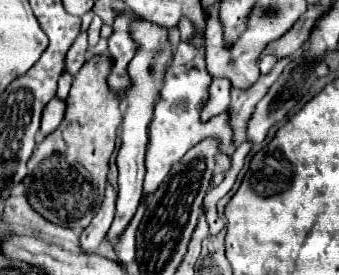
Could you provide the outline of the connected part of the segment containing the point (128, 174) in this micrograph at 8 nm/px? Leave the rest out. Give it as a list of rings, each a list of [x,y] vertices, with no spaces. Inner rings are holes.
[[[136,16],[130,24],[130,38],[136,44],[136,54],[128,64],[128,76],[130,76],[130,86],[128,92],[124,94],[128,108],[120,126],[120,138],[122,138],[122,146],[116,158],[118,164],[118,200],[116,200],[116,216],[114,222],[108,230],[108,240],[114,242],[122,230],[128,226],[128,222],[132,220],[140,198],[142,198],[142,180],[146,174],[146,166],[144,166],[144,154],[146,154],[146,146],[148,146],[148,126],[152,122],[154,116],[154,106],[160,98],[160,90],[164,86],[164,74],[166,68],[170,66],[172,58],[174,58],[174,48],[168,42],[168,28],[144,20],[140,16]]]

